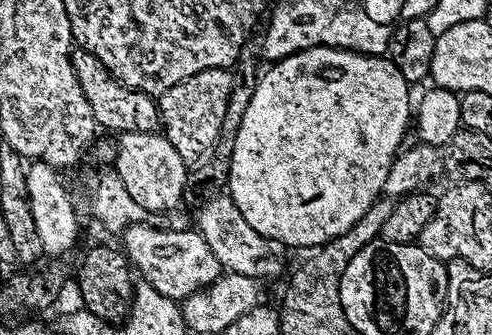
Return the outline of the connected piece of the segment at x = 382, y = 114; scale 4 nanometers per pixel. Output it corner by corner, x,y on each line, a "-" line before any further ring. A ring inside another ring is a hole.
314,46
308,50
298,50
293,56
282,58
280,62
268,65
268,70
262,71
261,77
256,81
255,91
253,92
253,100
249,100
249,108
245,108
245,120
241,120
241,128
237,132
237,144
233,148
233,160
231,161
231,172
227,176
227,190
230,198
235,201
237,208
241,208
241,216
245,216
245,220
249,220
249,228
253,228
261,236
265,236
272,243
280,242
283,246
311,246
307,248
318,248
326,244
329,240
333,240
337,236
341,236
341,232
349,232
349,228
353,228
353,224
357,224
357,220
361,220
361,216
365,216
365,212
369,212
369,208
383,194
383,185
389,176
389,168
396,154
400,153
401,147
404,145
403,133
407,130
407,117
413,114
413,98
411,102
411,94
409,91
409,83
405,80
405,76
401,76
399,69
391,63
390,57
376,56
373,54
358,54
355,50
338,50
332,46

